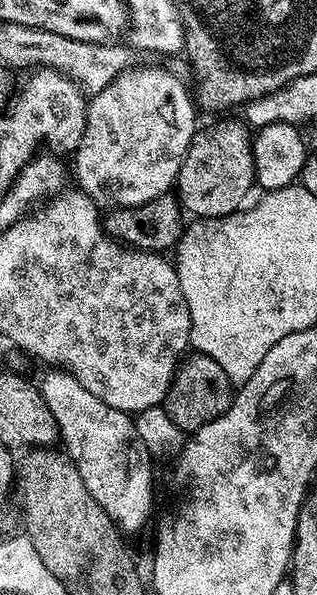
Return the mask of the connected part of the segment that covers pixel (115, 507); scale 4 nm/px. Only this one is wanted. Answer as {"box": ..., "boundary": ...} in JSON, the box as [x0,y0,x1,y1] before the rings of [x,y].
{"box":[37,367,154,534],"boundary":[[[50,367],[37,382],[42,392],[44,403],[48,403],[48,411],[52,411],[52,419],[56,419],[61,448],[67,457],[74,462],[76,471],[80,471],[80,479],[84,479],[84,487],[92,491],[92,499],[104,507],[104,511],[123,534],[138,533],[150,521],[150,512],[154,509],[154,465],[149,450],[137,434],[135,418],[131,414],[120,411],[116,407],[108,407],[104,399],[96,399],[80,379],[73,377],[61,367]]]}

